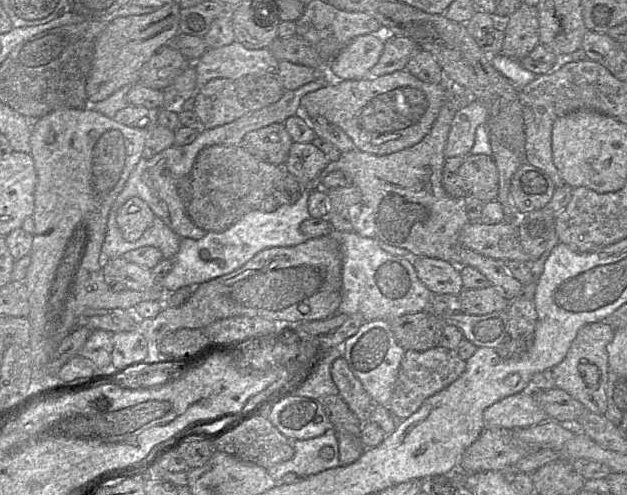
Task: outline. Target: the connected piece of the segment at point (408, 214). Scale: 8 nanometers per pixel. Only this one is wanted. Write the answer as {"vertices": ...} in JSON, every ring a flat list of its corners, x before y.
{"vertices":[[445,76,441,82,445,89,444,104,432,125,429,133,419,143,387,155,374,155,355,148,348,152,341,153,337,161,330,162,319,174,319,177,305,185,306,192,312,192,321,188,322,180,333,171,343,171,351,176,353,185,359,188,363,198,363,204,372,208,375,215,376,238,380,241,398,247,405,248,417,257,429,257,450,262,453,265,471,266,480,271,495,287,500,294,508,301,512,301,523,295,523,286,514,278,505,266,505,262,498,259,483,256,460,242,460,233,470,221,466,212,466,198,452,197,446,193,442,186,444,153,447,138,451,129,452,121,458,110,470,103,472,96,469,92,457,85,454,81]]}

